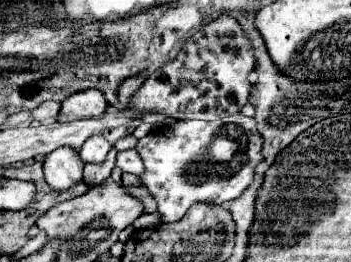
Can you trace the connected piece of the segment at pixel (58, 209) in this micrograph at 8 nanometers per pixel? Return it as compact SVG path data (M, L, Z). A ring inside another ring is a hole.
M107 179L105 183L97 185L97 187L91 187L85 195L81 197L75 197L75 199L67 199L63 203L57 203L55 207L51 207L45 215L41 215L35 225L47 233L49 241L53 239L75 239L75 227L85 227L89 225L91 221L95 219L107 219L111 223L111 243L117 241L117 235L129 227L139 215L143 213L143 207L139 203L139 199L127 195L127 191L123 191L121 185L113 183L113 179Z

